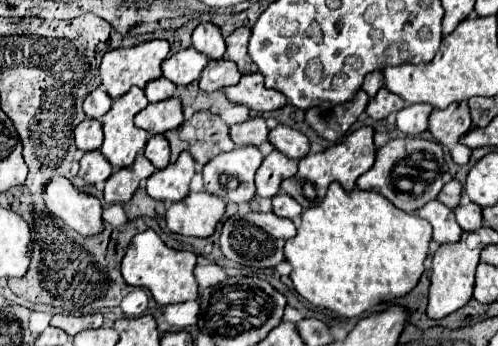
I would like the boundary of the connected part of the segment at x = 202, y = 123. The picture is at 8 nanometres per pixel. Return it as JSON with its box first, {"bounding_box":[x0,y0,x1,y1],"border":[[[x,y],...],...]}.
{"bounding_box":[165,110,235,164],"border":[[[209,110],[195,112],[193,118],[185,120],[183,126],[193,126],[195,136],[191,136],[189,140],[183,140],[181,138],[183,128],[165,132],[165,138],[171,144],[171,160],[175,160],[179,156],[179,152],[189,150],[191,156],[195,158],[195,162],[207,164],[217,154],[235,148],[235,144],[229,138],[229,126],[217,114],[213,114]]]}

